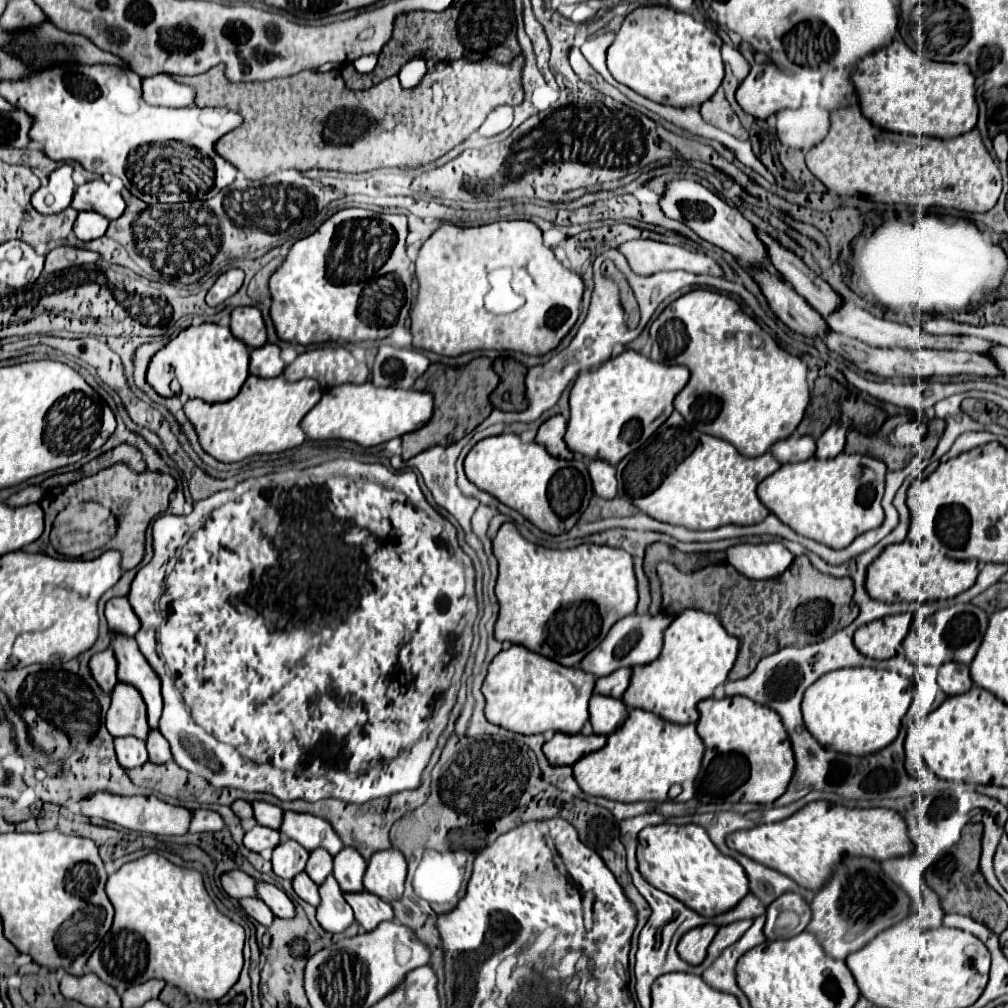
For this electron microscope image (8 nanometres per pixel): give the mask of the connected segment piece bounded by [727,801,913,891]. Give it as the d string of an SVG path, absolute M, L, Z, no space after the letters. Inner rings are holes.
M813 801L779 823L735 831L727 837L727 845L769 869L785 873L801 887L811 891L819 891L823 887L827 881L827 871L833 871L833 867L845 855L861 855L875 861L885 861L909 855L913 851L905 817L901 817L897 811L849 809L843 805L831 805L827 801Z

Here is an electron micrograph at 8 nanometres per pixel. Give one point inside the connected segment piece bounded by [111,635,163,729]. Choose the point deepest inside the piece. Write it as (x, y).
(132, 667)

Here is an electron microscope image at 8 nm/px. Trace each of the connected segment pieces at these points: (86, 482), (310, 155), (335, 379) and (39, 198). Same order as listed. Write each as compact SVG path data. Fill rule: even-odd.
M113 465L113 467L107 467L103 471L99 471L97 475L91 475L91 477L85 477L77 483L71 483L71 485L65 485L65 487L57 487L57 489L51 489L45 499L39 503L41 509L45 511L45 535L41 537L41 541L37 541L35 545L29 545L25 547L25 551L31 551L33 553L33 547L41 547L45 545L45 537L49 535L51 531L51 523L53 519L57 517L57 513L61 509L65 509L69 503L73 501L97 501L97 503L105 503L109 505L111 509L119 509L121 503L125 499L131 501L131 505L123 511L123 515L119 515L119 531L117 535L109 541L107 549L119 549L123 553L123 561L121 561L121 567L127 571L127 569L133 569L141 563L143 555L145 555L145 531L149 527L149 523L167 511L169 507L169 495L177 489L177 481L167 475L167 473L159 473L159 471L143 471L143 473L135 473L131 471L127 465Z
M517 55L511 63L497 63L495 59L483 61L439 61L425 73L425 79L413 89L405 91L397 75L373 85L365 91L353 91L345 87L345 81L337 69L329 73L301 71L295 77L271 79L261 83L233 83L225 79L221 65L207 73L193 77L175 77L181 83L189 83L197 89L197 107L229 107L245 117L245 123L227 133L217 143L217 153L243 171L249 179L265 179L277 169L335 169L349 173L363 173L379 167L415 167L433 163L455 145L465 141L475 129L481 127L485 117L499 105L523 103L523 75L525 57Z
M321 347L301 353L289 367L285 367L283 377L289 381L299 381L305 377L317 379L323 389L331 389L343 383L365 383L371 369L365 361L357 361L345 347Z
M61 165L49 175L49 183L35 191L31 203L39 213L51 215L71 205L75 193L75 183L71 179L71 173L73 173L71 165Z

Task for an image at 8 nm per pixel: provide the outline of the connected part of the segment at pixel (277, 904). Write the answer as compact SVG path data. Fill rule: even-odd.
M257 883L257 893L259 893L259 899L265 901L269 905L269 909L281 917L281 919L293 919L295 915L295 905L291 903L291 899L281 891L277 889L275 885L269 885L269 883Z

